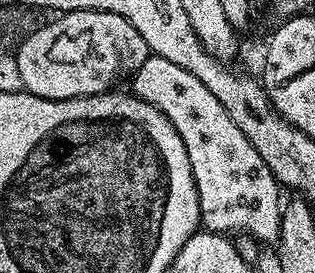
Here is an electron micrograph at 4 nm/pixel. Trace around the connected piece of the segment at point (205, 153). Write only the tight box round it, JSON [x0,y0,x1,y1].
[129,54,281,244]

